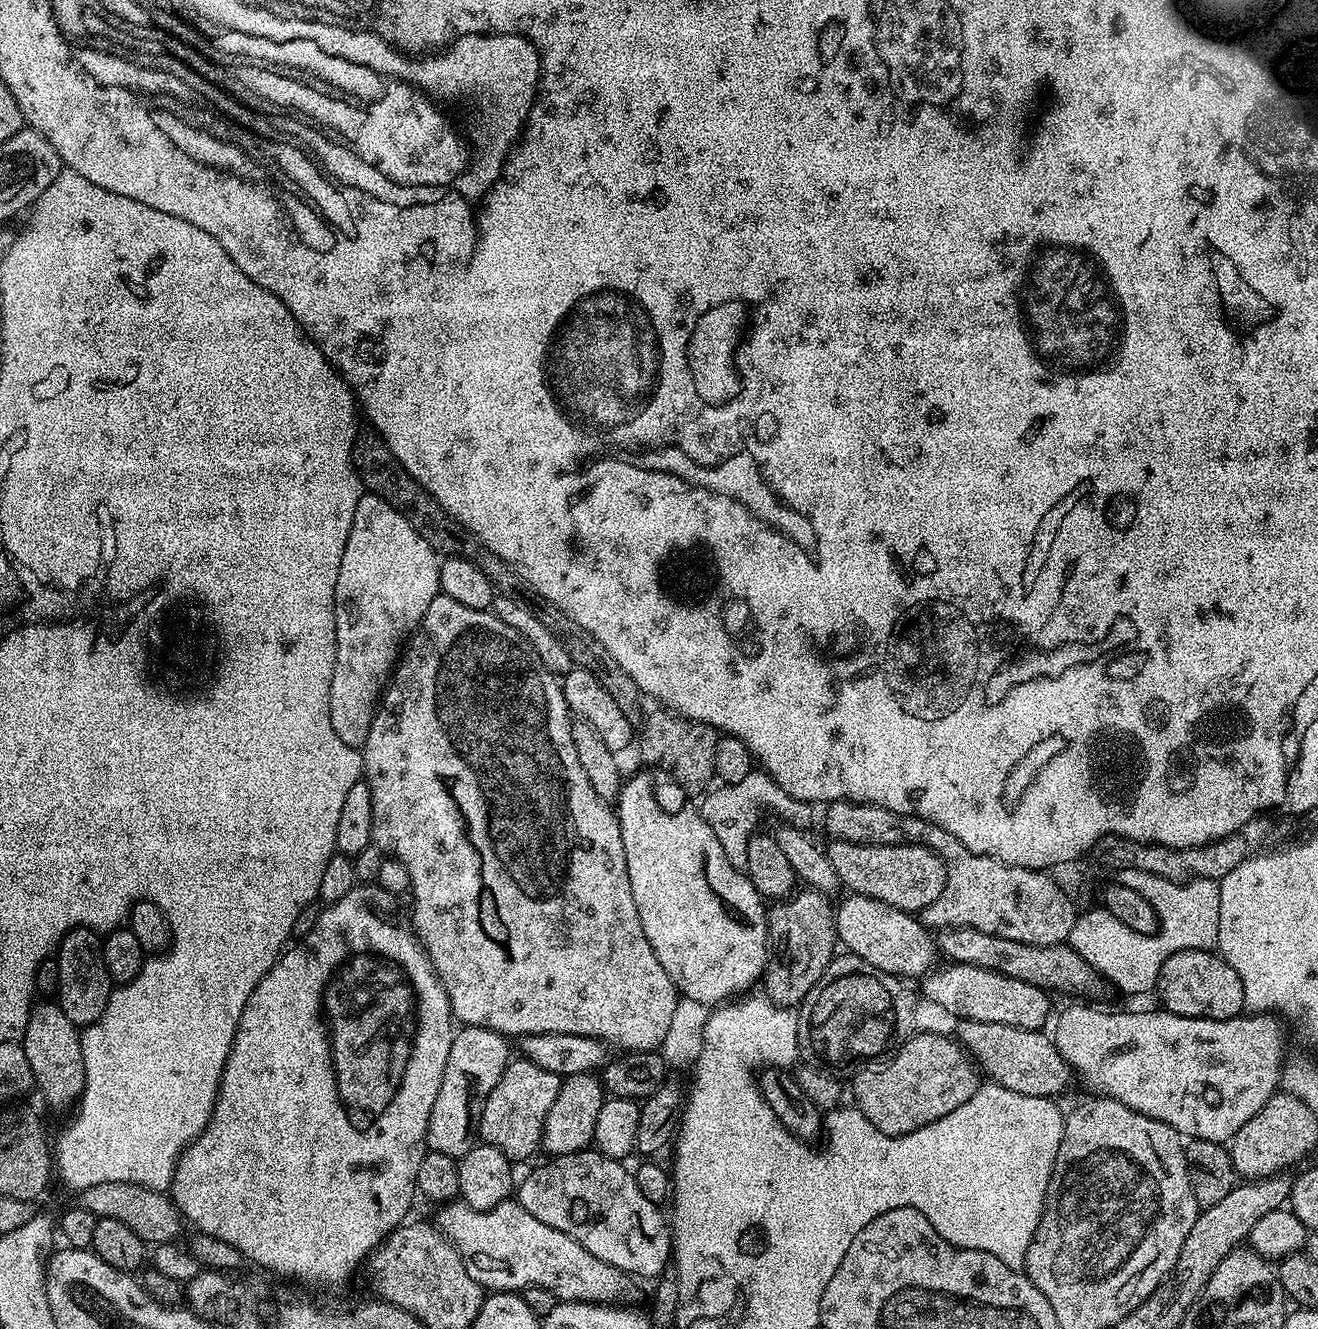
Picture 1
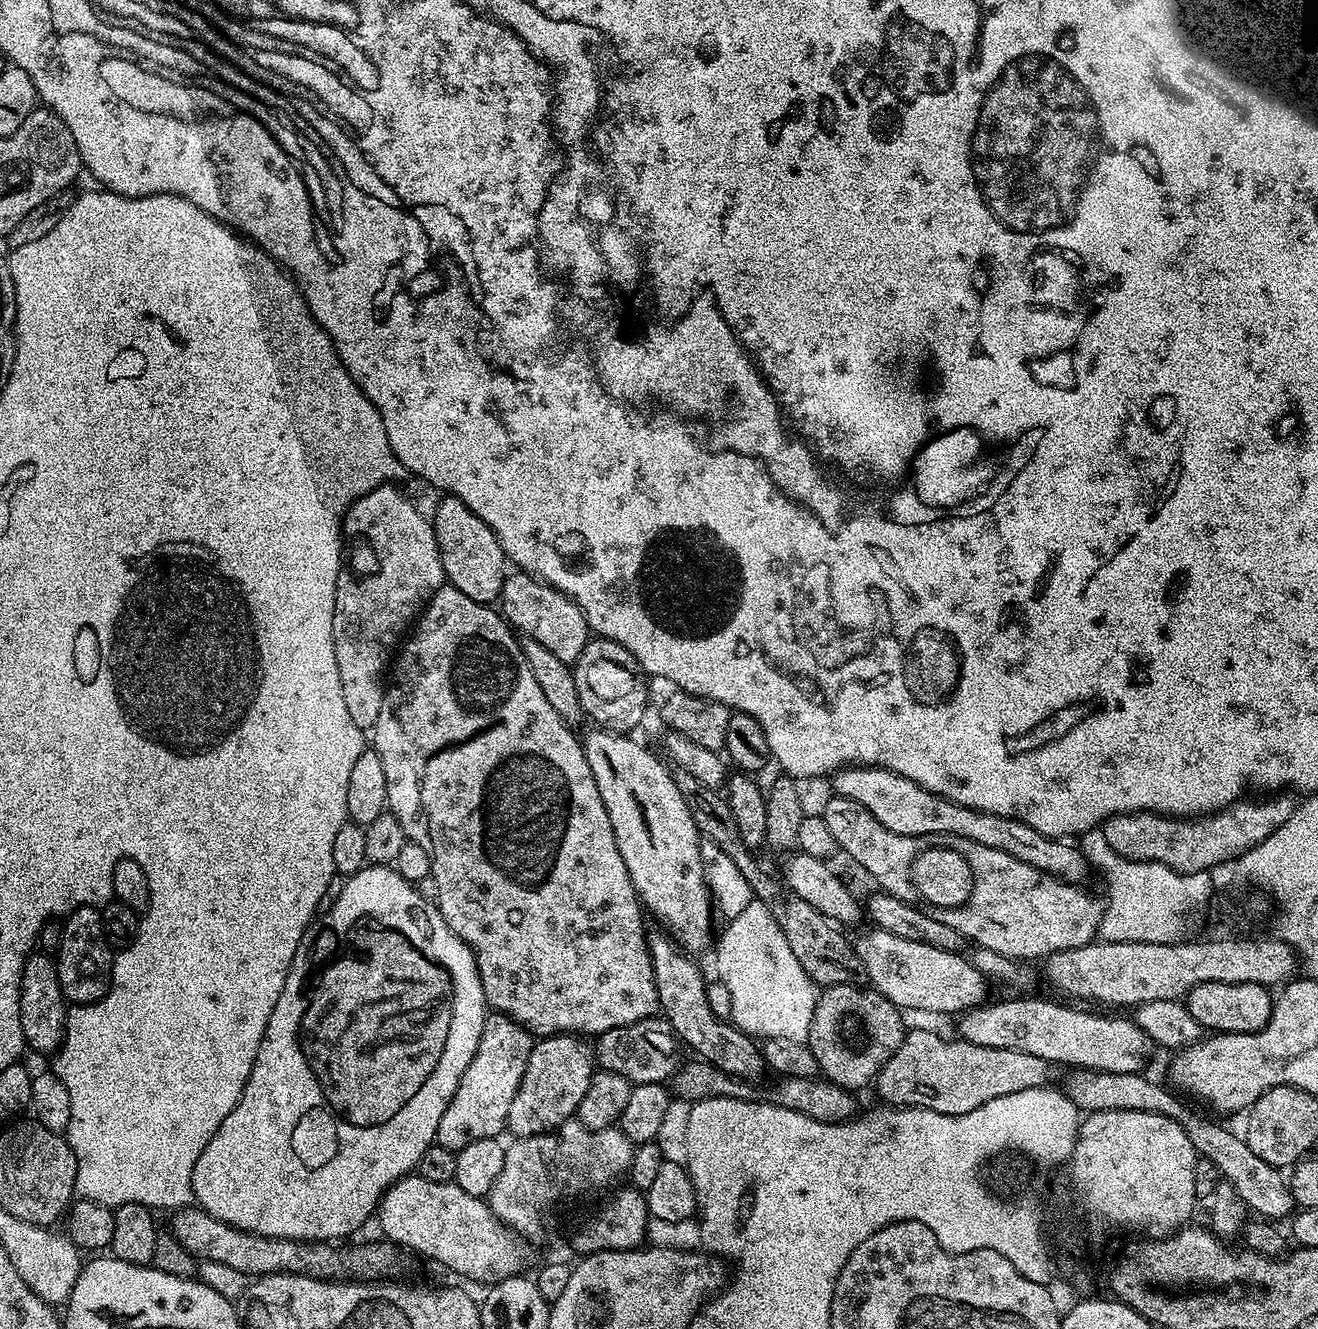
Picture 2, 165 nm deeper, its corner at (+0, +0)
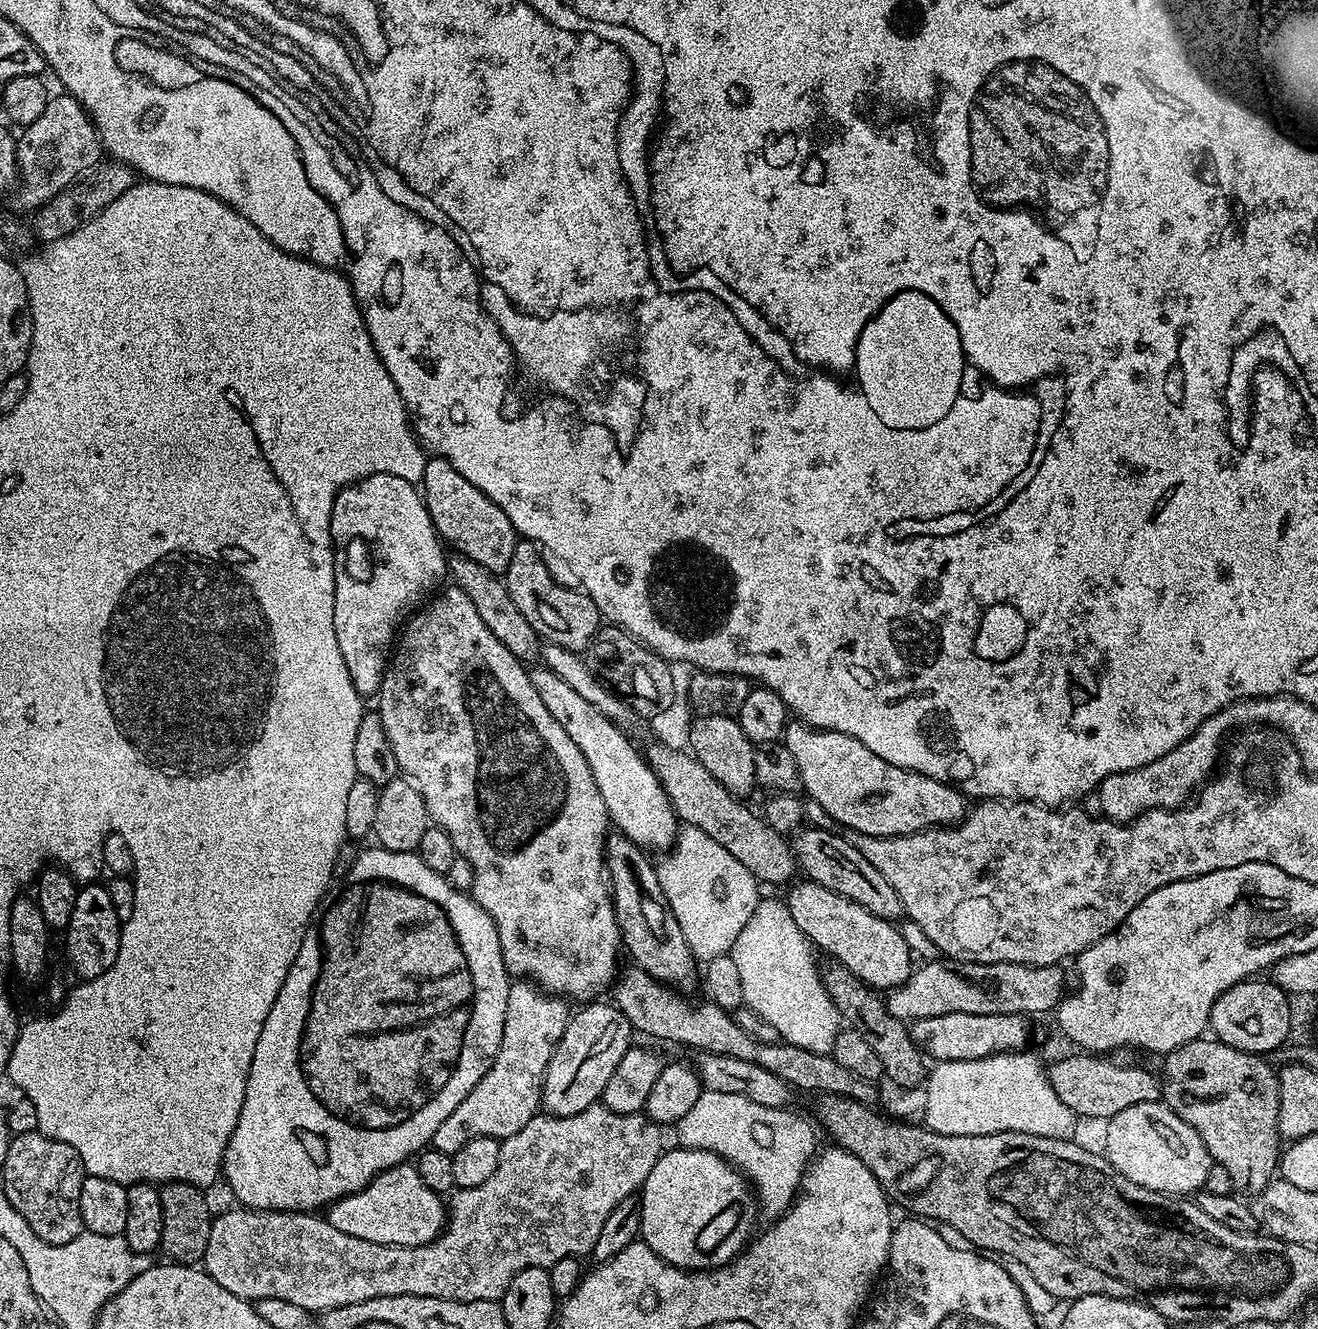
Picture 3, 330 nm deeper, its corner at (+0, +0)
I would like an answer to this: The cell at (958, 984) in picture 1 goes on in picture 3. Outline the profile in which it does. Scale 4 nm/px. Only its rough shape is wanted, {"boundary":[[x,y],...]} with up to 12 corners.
{"boundary":[[804,878],[787,889],[811,945],[873,990],[914,960],[893,921]]}

